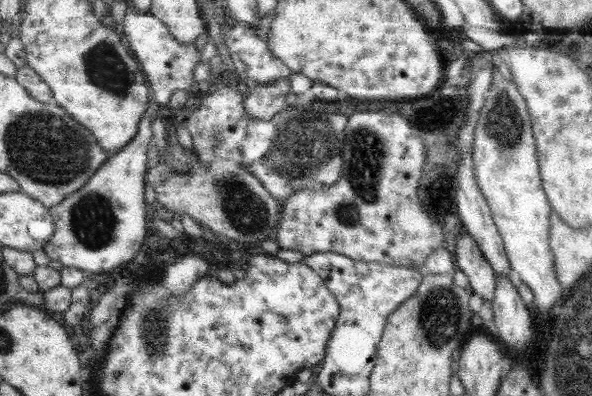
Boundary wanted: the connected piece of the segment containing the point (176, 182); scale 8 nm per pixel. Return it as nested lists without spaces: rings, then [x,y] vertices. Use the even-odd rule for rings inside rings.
[[[194,151],[189,158],[187,174],[181,174],[167,161],[159,161],[146,176],[146,183],[155,190],[156,199],[167,210],[178,215],[186,213],[204,228],[221,233],[228,244],[259,245],[277,235],[281,217],[275,198],[246,166],[230,158],[214,158],[207,166]]]

